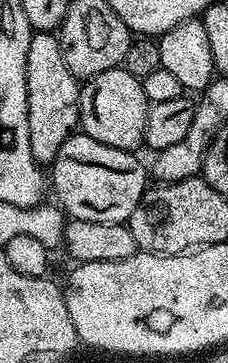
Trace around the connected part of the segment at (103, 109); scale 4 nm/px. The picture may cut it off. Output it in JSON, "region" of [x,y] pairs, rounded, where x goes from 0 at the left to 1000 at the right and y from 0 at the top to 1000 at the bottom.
{"region":[[[539,182],[425,201],[346,242],[346,350],[360,369],[496,399],[496,410],[605,419],[632,402],[636,333],[654,287],[623,226]]]}

